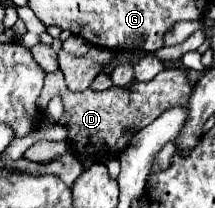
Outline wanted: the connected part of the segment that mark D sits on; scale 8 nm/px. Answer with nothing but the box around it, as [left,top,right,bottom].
[38,70,190,158]

